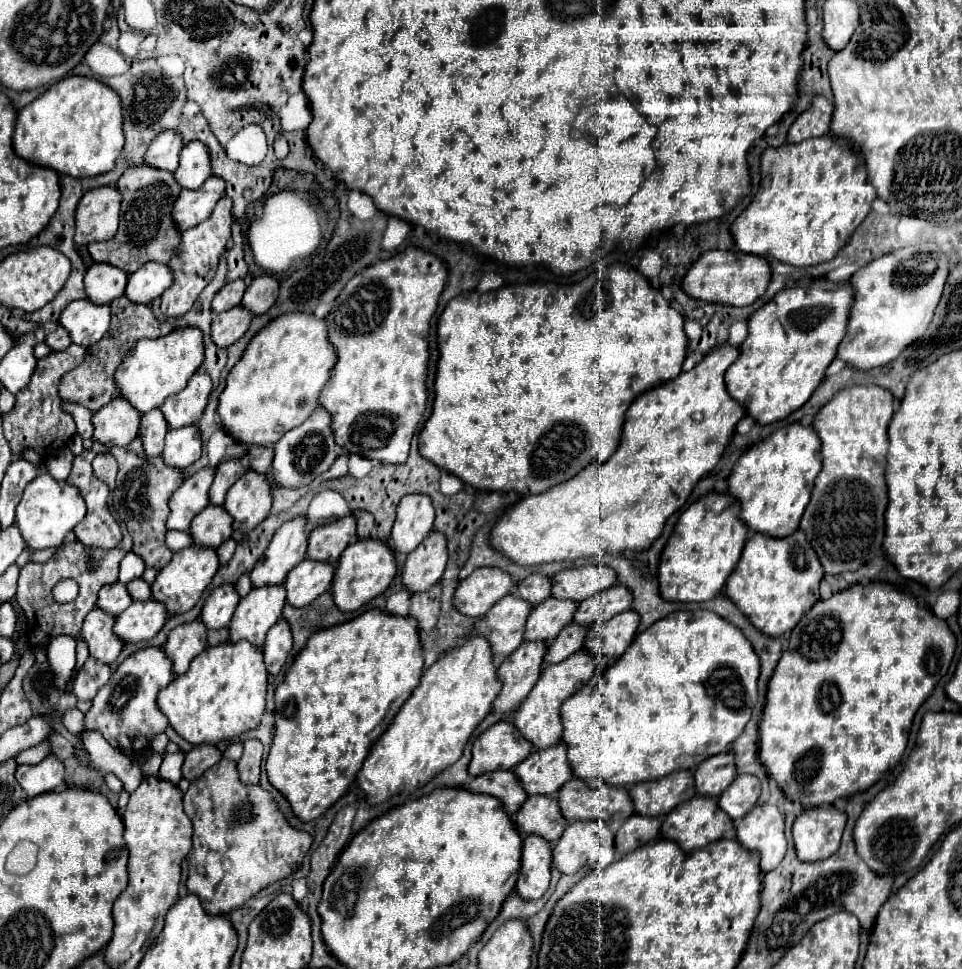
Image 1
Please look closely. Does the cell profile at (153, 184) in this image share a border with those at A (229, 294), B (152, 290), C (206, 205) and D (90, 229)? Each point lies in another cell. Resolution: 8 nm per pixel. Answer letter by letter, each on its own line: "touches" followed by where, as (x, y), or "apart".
A: apart
B: touches (147, 263)
C: touches (171, 212)
D: touches (118, 220)

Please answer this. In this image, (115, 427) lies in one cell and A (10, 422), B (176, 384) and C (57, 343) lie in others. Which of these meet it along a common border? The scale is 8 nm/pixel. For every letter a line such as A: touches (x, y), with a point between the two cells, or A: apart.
A: apart
B: touches (129, 404)
C: apart

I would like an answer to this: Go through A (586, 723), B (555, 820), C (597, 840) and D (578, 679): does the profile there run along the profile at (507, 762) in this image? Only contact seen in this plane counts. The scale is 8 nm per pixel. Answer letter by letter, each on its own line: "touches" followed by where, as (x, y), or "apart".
A: apart
B: apart
C: apart
D: touches (521, 733)

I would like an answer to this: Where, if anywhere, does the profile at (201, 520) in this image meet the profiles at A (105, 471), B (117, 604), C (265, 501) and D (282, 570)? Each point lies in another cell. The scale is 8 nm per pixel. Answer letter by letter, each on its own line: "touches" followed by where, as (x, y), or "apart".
A: apart
B: apart
C: touches (229, 516)
D: apart

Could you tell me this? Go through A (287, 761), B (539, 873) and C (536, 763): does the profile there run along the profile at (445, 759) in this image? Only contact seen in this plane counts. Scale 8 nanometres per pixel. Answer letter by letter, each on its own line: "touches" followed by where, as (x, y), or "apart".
A: touches (386, 728)
B: apart
C: apart

